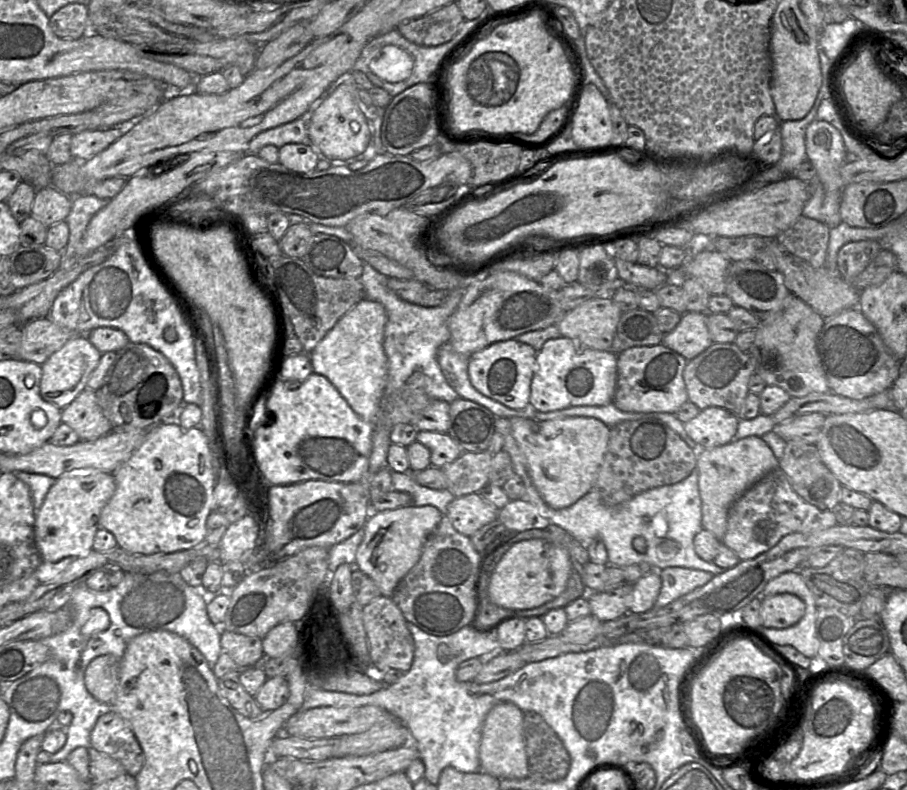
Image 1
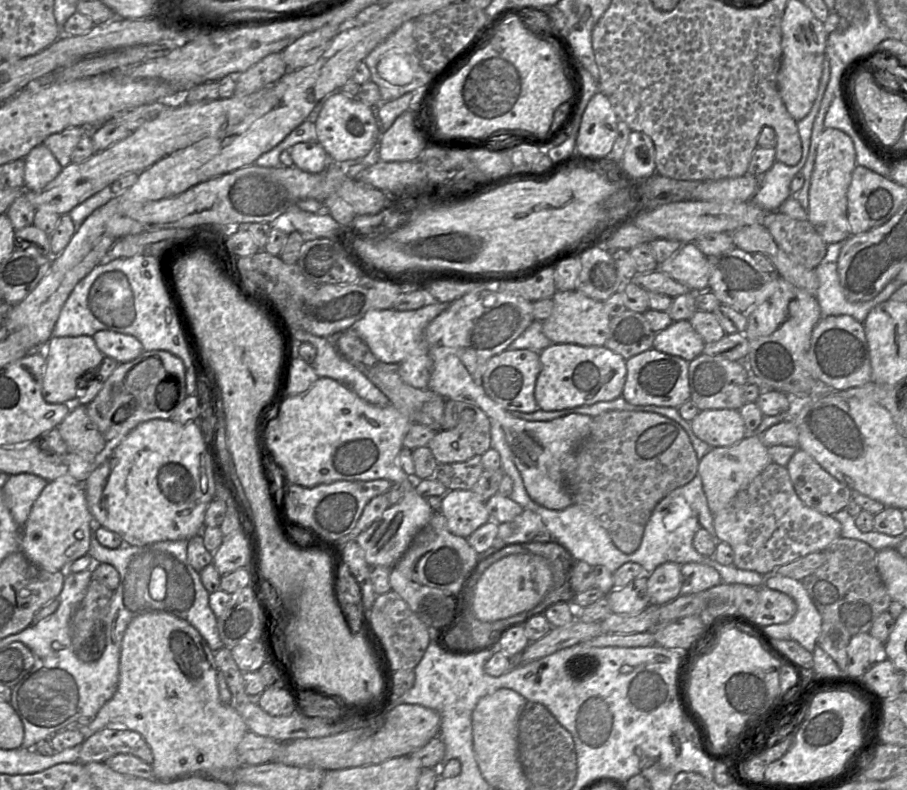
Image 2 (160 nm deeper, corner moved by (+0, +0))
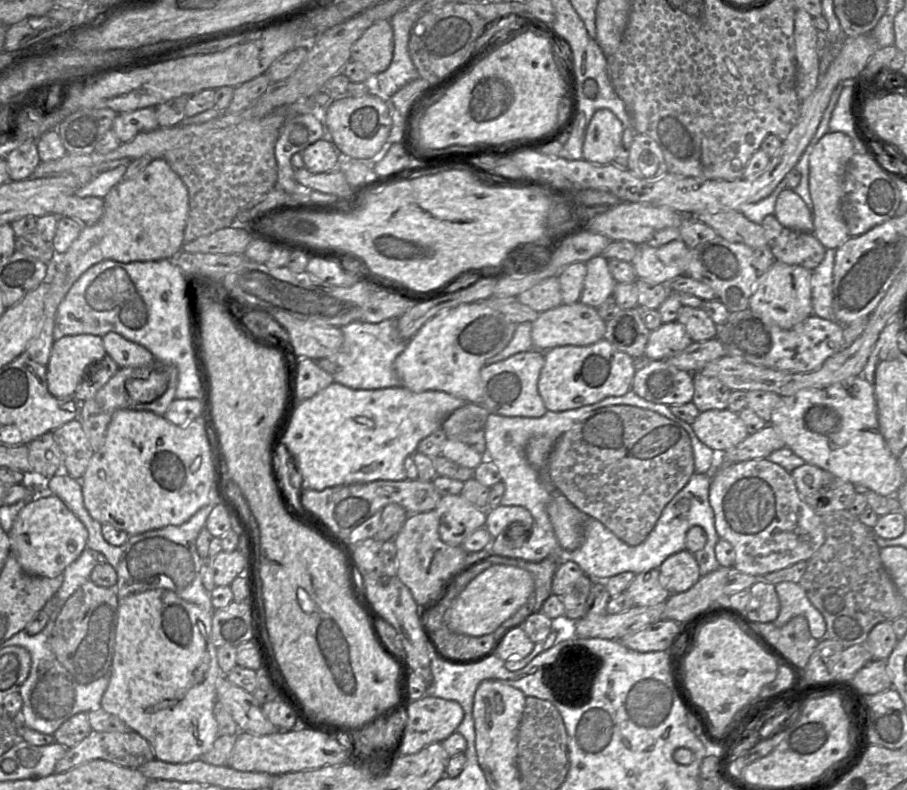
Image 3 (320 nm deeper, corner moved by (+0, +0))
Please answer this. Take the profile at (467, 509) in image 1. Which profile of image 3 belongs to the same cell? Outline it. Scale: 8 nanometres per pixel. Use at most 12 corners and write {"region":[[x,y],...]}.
{"region":[[460,494],[441,497],[438,534],[461,546],[483,528],[487,511]]}

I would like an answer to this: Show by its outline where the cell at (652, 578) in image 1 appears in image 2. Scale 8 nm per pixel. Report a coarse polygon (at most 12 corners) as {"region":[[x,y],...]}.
{"region":[[666,562],[648,574],[650,604],[680,595],[681,565]]}

